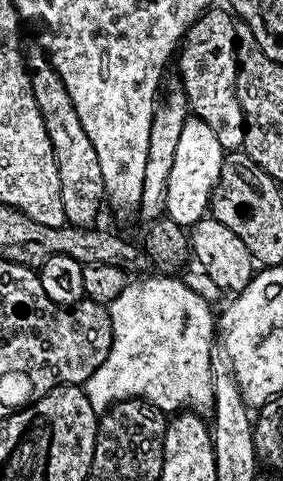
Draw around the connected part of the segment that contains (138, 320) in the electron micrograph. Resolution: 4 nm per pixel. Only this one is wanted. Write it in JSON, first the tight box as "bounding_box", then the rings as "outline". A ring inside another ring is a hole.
{"bounding_box":[83,274,216,417],"outline":[[[153,274],[141,277],[140,282],[136,280],[129,281],[129,284],[123,288],[121,294],[118,294],[118,298],[112,299],[111,302],[106,306],[108,310],[108,317],[111,322],[111,346],[110,353],[107,354],[105,362],[102,362],[102,365],[99,366],[98,370],[94,372],[88,378],[84,384],[83,389],[87,394],[87,397],[90,399],[90,404],[93,406],[97,414],[103,414],[112,407],[113,404],[116,404],[118,400],[126,399],[139,399],[145,400],[148,404],[154,406],[160,412],[165,414],[172,414],[177,411],[176,408],[176,398],[182,398],[184,401],[188,402],[187,404],[197,415],[203,417],[209,417],[213,410],[214,402],[214,380],[216,373],[216,366],[212,360],[212,348],[216,346],[216,316],[211,308],[211,303],[202,298],[200,294],[191,290],[186,286],[184,280],[181,277],[176,276],[172,278],[170,274],[158,274],[162,276],[152,276]]]}

